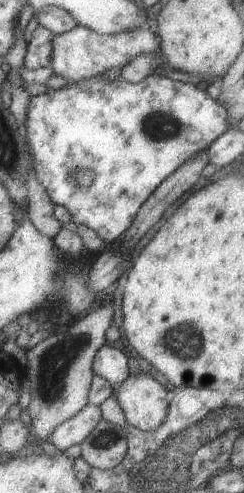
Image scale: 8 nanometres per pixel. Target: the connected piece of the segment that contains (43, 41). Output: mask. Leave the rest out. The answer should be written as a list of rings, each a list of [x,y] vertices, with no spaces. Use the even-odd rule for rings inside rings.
[[[40,24],[33,30],[24,60],[27,69],[35,70],[51,66],[54,38],[55,32]]]

